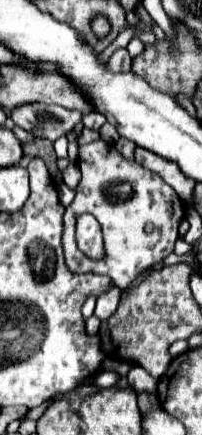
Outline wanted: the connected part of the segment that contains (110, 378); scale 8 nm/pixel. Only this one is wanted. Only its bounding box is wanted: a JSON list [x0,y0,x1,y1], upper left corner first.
[93,371,119,388]

